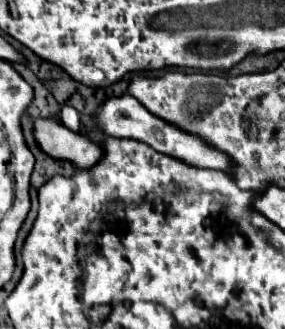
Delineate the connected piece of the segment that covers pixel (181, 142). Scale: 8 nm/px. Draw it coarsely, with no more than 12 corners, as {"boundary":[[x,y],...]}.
{"boundary":[[132,94],[108,98],[108,136],[146,142],[192,166],[232,170],[200,138],[152,116]]}

